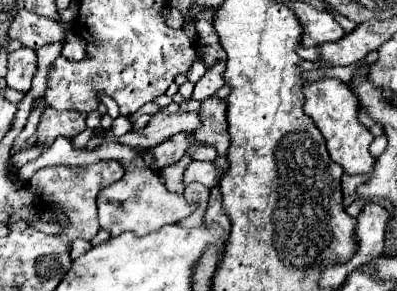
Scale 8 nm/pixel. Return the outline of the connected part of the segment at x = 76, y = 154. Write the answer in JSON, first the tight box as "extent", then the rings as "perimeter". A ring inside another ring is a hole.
{"extent":[19,137,197,235],"perimeter":[[[57,137],[55,145],[51,145],[47,153],[43,153],[35,161],[29,161],[27,165],[23,165],[19,169],[19,179],[29,181],[31,173],[35,173],[41,167],[49,167],[49,165],[90,165],[99,161],[109,161],[109,159],[119,161],[125,167],[125,175],[119,183],[113,183],[111,187],[103,189],[97,197],[99,225],[107,233],[121,235],[125,231],[133,231],[137,235],[147,235],[151,231],[161,229],[163,225],[177,223],[177,221],[189,217],[197,209],[197,203],[189,203],[183,195],[171,193],[165,187],[163,179],[143,161],[143,157],[139,157],[135,153],[135,149],[131,149],[129,145],[121,145],[117,141],[103,141],[93,151],[75,151],[67,139]]]}

